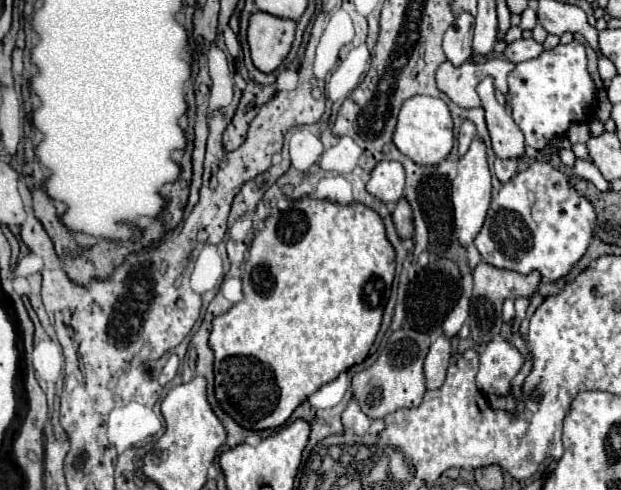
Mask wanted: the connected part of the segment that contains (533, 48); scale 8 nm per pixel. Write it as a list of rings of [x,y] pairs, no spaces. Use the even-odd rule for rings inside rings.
[[[517,39],[505,49],[505,57],[513,63],[519,63],[519,61],[539,57],[541,51],[543,51],[543,47],[535,39]]]

